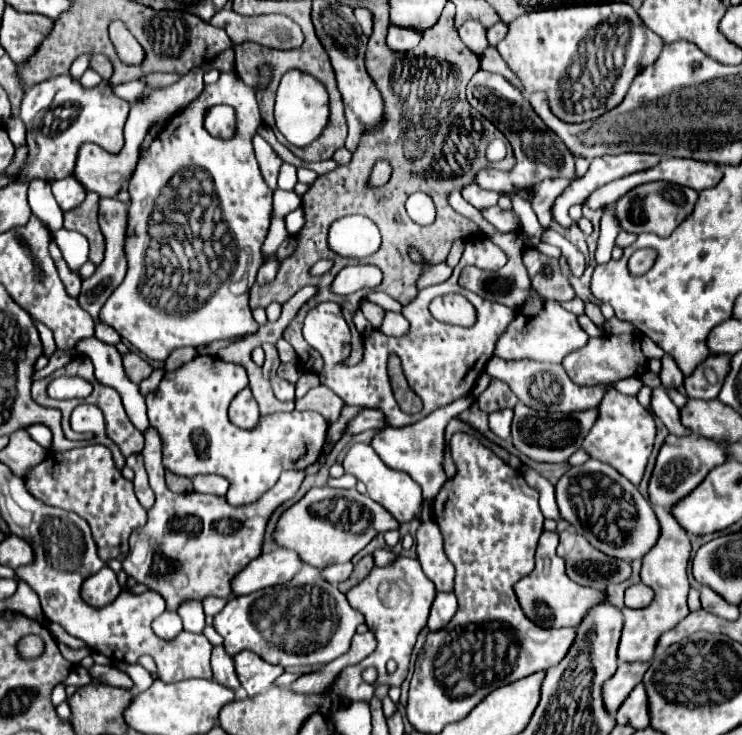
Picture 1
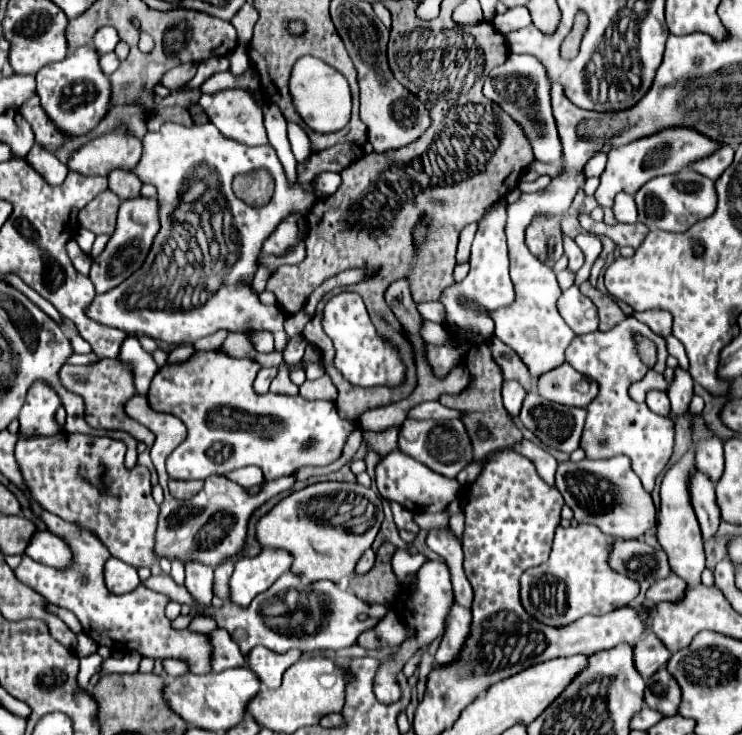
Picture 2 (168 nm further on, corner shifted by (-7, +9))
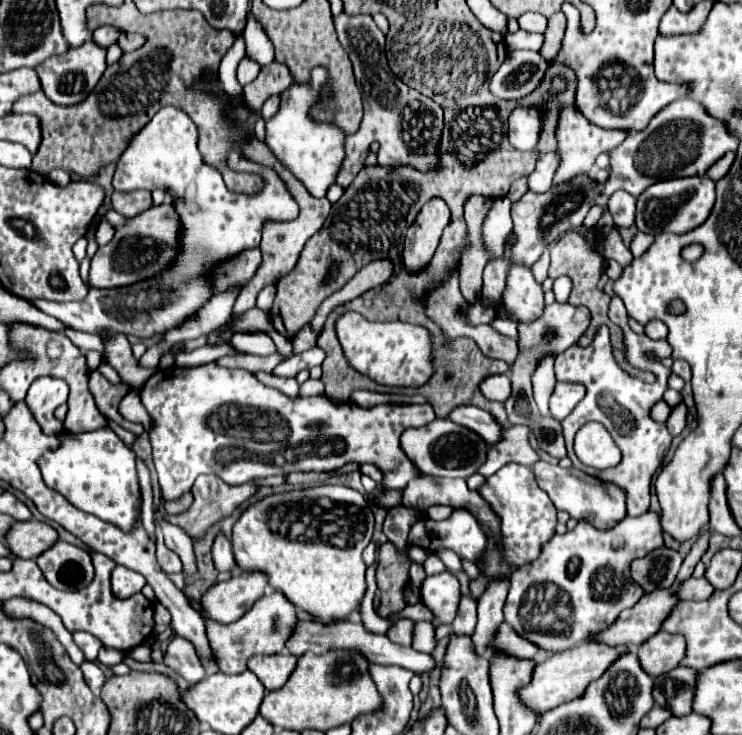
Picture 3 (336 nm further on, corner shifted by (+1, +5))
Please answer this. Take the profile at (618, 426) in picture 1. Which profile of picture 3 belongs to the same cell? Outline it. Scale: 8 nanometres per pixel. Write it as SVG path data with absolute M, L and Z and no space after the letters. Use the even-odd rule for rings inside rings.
M602 325L594 337L594 341L588 347L580 347L580 345L572 345L566 351L562 351L556 357L556 379L564 377L566 381L578 381L584 383L586 387L586 397L582 403L578 403L578 407L572 411L572 415L568 415L562 421L564 427L564 437L566 437L566 449L568 449L568 457L572 459L576 469L588 471L594 477L600 477L602 481L612 481L618 483L620 487L626 489L626 505L628 505L628 515L636 517L648 511L650 507L650 481L652 475L656 473L656 469L662 465L666 451L670 449L672 443L672 435L668 433L666 425L656 423L650 419L650 407L662 399L662 393L666 391L666 381L670 375L670 369L666 369L660 361L668 357L658 353L656 363L652 363L650 371L656 373L656 381L654 383L644 383L640 379L630 377L614 359L612 355L612 345L610 345L610 335L608 335L608 327ZM588 421L600 421L604 423L604 427L608 429L608 433L612 435L612 439L616 441L618 449L622 451L622 461L612 467L612 469L590 469L586 465L582 465L578 461L578 457L574 457L574 449L572 449L572 441L576 431L586 425Z

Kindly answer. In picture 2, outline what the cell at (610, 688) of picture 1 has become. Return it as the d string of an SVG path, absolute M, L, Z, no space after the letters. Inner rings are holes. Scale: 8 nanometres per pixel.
M646 633L646 637L634 645L634 663L644 679L650 679L660 667L666 667L670 655L672 653L654 633Z

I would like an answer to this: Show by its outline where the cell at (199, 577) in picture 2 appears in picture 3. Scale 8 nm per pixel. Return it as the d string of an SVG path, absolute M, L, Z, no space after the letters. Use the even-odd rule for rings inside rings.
M160 515L158 521L162 525L164 531L164 543L170 551L174 551L180 561L182 561L182 573L184 579L190 579L198 573L198 565L196 565L196 555L194 555L194 547L192 547L192 539L180 529L180 527L170 527L170 523L162 523Z

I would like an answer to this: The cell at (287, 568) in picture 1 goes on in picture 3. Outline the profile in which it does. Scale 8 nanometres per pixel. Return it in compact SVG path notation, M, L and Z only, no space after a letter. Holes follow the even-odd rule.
M252 571L248 577L232 575L202 595L202 607L210 619L234 623L266 593L266 587L268 579L262 571Z

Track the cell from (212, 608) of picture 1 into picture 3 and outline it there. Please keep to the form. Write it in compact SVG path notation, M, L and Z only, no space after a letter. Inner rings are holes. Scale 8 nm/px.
M224 535L216 537L214 547L212 547L212 559L214 559L214 567L218 571L232 571L236 567L236 559L234 559L228 537L224 537Z

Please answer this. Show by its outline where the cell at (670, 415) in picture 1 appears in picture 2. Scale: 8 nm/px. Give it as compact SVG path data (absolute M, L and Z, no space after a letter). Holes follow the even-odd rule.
M694 417L694 451L696 451L696 467L702 469L704 475L718 483L724 471L724 451L722 441L714 437L702 417Z

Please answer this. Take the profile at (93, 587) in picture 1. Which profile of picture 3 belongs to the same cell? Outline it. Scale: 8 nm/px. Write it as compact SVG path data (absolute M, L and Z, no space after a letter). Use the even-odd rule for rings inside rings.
M116 565L112 571L112 593L116 597L130 597L144 587L144 577L136 571L130 571L122 565Z

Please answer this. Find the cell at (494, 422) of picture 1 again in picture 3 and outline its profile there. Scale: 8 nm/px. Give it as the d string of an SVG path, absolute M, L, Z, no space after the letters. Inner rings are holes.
M492 375L492 377L484 379L480 389L486 399L506 403L506 399L510 399L510 395L512 395L512 381L508 375Z

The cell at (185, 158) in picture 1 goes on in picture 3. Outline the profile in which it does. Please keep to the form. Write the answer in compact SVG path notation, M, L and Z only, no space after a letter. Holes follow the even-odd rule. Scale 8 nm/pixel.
M162 107L152 121L130 139L126 151L116 163L112 177L114 189L160 189L170 193L172 205L180 219L178 257L170 269L164 269L152 279L144 279L120 289L90 289L86 299L76 303L46 303L32 301L40 311L56 317L64 325L86 333L124 333L138 339L150 339L156 333L166 333L190 317L194 317L214 295L214 269L240 255L246 249L260 247L266 221L294 221L298 203L290 195L286 183L276 171L254 163L238 151L228 151L226 165L234 171L250 171L266 179L266 187L258 195L238 195L226 189L216 167L208 165L196 147L196 127L190 117L178 107Z

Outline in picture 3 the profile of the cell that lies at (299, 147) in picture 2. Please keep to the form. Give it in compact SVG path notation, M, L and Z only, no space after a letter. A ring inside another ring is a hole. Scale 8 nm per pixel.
M316 67L312 71L310 85L290 85L280 95L280 109L266 123L268 133L266 141L270 143L270 149L274 149L274 155L278 155L278 159L286 163L286 167L290 167L290 171L298 175L298 179L302 179L310 195L317 198L325 197L326 189L334 183L334 177L344 159L344 139L346 139L336 125L314 123L308 117L308 109L318 99L322 85L326 85L326 73L322 71L322 67Z

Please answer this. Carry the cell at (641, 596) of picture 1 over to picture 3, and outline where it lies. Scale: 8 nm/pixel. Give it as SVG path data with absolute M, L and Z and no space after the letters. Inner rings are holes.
M690 577L690 579L686 579L686 581L680 583L680 587L678 587L678 591L676 591L674 595L676 595L680 601L684 601L684 599L702 601L702 599L710 597L712 591L714 591L714 587L712 587L704 577L702 577L702 579Z

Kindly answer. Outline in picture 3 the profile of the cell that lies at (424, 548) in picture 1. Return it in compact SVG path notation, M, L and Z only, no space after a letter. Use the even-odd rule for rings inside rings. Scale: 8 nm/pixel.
M470 595L460 597L458 603L458 613L452 623L452 631L458 635L472 635L474 633L474 623L476 623L476 601Z

